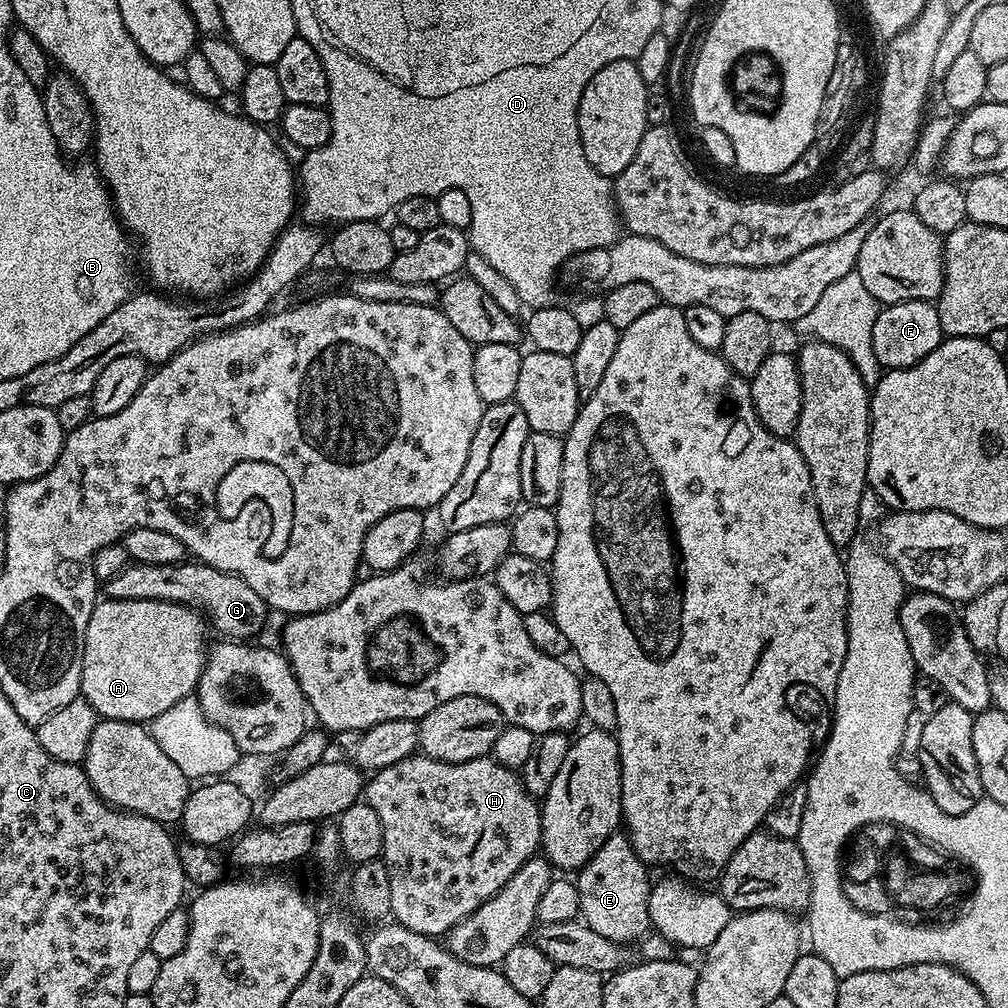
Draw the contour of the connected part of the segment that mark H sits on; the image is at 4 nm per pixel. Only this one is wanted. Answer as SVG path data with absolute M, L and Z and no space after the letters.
M423 754L407 756L402 758L402 762L394 762L394 766L386 766L382 770L371 773L367 777L362 800L378 813L378 818L382 818L382 834L384 835L382 859L390 874L391 915L394 917L395 923L406 926L423 936L443 937L455 924L462 922L470 914L474 914L478 910L478 906L482 906L487 900L492 899L494 894L498 894L498 890L502 890L506 886L506 882L510 882L510 878L514 878L514 874L518 874L520 867L537 855L538 849L541 847L541 805L538 803L537 797L530 795L525 790L519 775L513 769L502 766L496 759L488 756L479 756L477 760L467 760L461 764L438 762Z

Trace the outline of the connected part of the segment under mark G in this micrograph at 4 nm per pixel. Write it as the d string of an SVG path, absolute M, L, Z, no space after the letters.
M185 562L182 564L129 563L118 574L103 581L102 592L109 600L165 600L187 604L199 610L221 632L221 637L236 642L248 642L264 628L264 615L270 612L267 604L242 578L218 570L209 564Z

